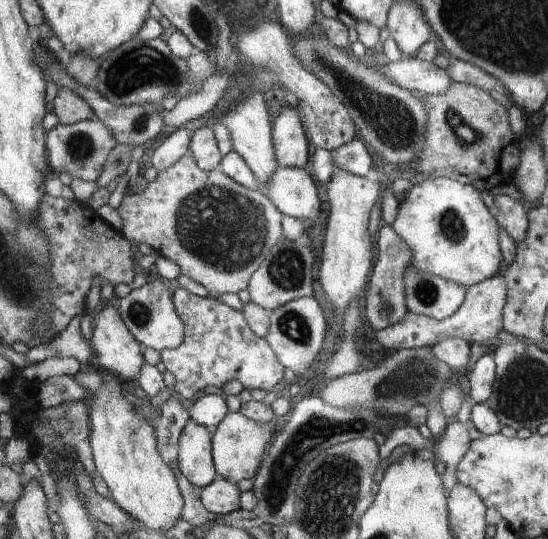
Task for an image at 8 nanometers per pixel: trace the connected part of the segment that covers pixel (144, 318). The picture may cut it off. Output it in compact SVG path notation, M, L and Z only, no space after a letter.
M159 276L150 277L140 289L131 290L125 298L119 299L118 313L133 338L146 348L159 352L181 346L185 338L185 325L177 316L165 280Z

